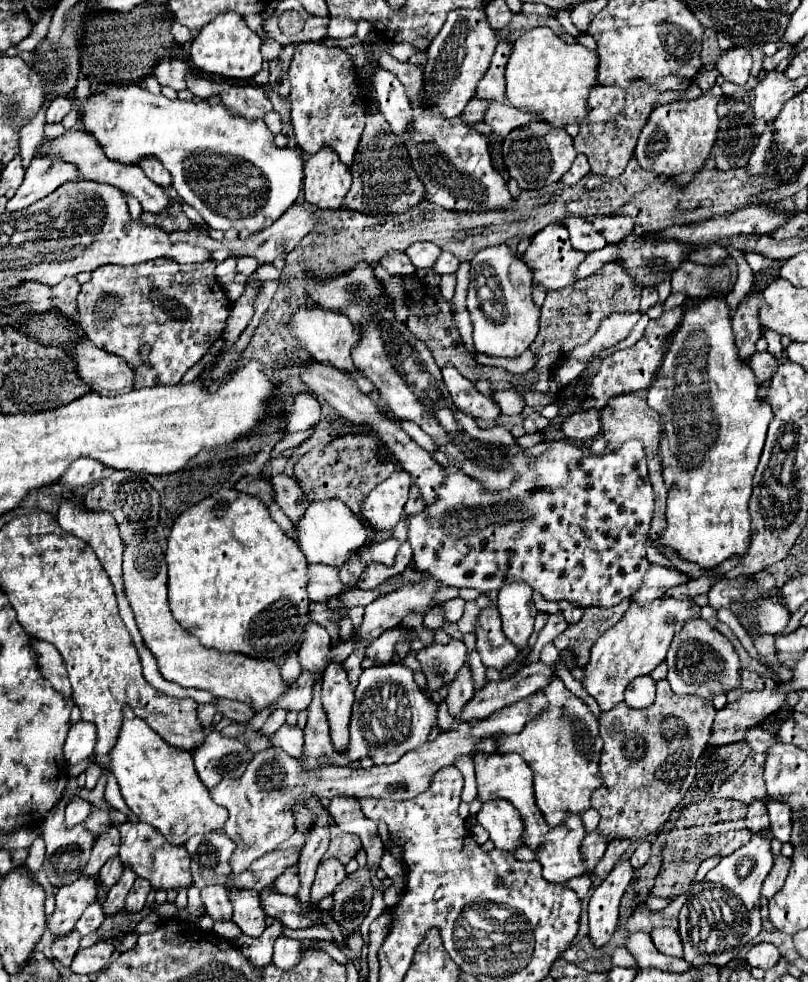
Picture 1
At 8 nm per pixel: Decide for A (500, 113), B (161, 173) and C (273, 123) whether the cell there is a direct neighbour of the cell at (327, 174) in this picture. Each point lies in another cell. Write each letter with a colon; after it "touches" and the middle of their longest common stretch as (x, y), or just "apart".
A: apart
B: apart
C: apart

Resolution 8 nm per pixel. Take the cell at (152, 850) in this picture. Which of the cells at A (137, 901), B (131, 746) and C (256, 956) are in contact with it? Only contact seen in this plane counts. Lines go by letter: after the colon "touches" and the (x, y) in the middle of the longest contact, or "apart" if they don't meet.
A: touches (147, 879)
B: touches (160, 832)
C: apart

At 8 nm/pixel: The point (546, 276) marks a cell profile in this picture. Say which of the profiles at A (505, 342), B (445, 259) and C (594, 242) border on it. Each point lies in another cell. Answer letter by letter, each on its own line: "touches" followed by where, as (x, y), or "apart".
A: touches (528, 266)
B: apart
C: touches (570, 239)

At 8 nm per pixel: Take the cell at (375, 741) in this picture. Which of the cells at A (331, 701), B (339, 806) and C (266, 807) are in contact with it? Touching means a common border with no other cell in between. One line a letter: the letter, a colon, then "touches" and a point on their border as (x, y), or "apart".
A: touches (348, 721)
B: apart
C: touches (402, 755)

